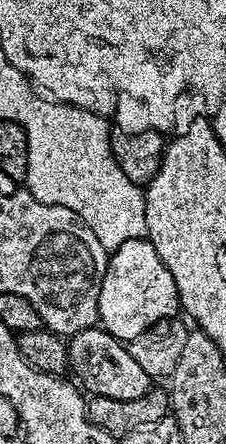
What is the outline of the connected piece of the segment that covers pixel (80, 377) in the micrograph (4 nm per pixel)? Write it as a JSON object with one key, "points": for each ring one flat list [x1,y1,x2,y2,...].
{"points":[[94,328,72,335,67,345,69,370,74,374,72,377,90,395,107,396,111,400,139,400,139,396,151,389,151,379,147,372,143,372,143,368,139,368,138,362,131,356,128,345,111,336,105,329]]}

